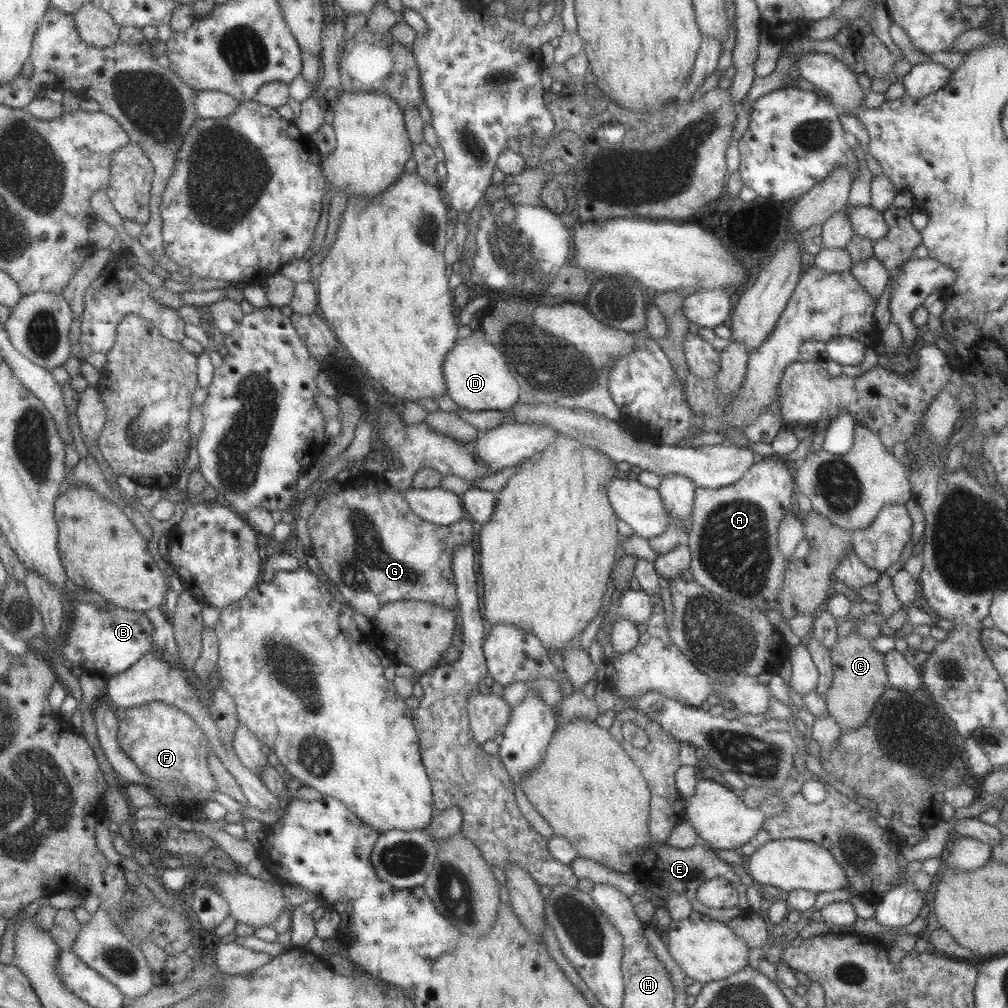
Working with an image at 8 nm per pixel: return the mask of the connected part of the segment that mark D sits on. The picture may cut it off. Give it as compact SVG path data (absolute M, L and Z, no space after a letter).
M457 338L451 350L445 355L442 373L447 396L465 410L505 411L518 401L520 390L503 354L483 338Z

